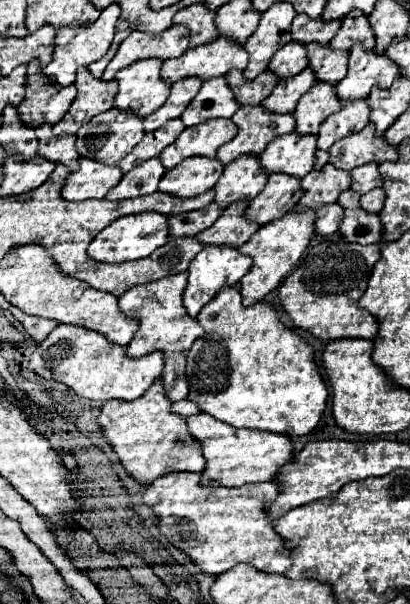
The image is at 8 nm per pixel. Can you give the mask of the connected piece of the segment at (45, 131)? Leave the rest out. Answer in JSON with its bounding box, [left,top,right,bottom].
[35,125,77,173]

